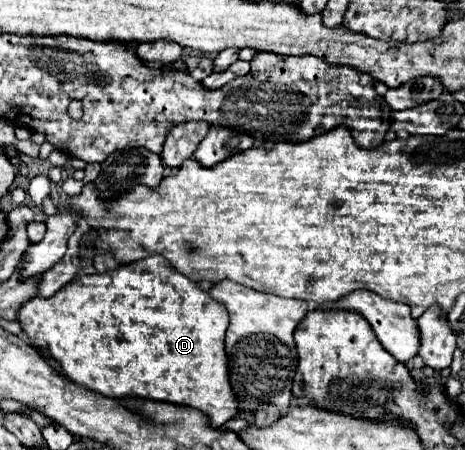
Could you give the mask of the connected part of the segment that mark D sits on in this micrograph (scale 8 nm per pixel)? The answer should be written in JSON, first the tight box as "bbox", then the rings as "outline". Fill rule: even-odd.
{"bbox":[17,255,239,427],"outline":[[[151,255],[147,259],[139,259],[135,263],[125,263],[119,269],[115,269],[113,273],[93,273],[93,275],[81,275],[77,279],[73,279],[71,283],[67,283],[63,289],[59,289],[53,297],[33,297],[31,301],[27,301],[21,309],[19,309],[19,317],[17,321],[21,323],[23,331],[27,333],[27,337],[31,339],[31,345],[35,345],[39,351],[47,351],[63,369],[63,373],[73,381],[79,383],[91,391],[97,391],[101,395],[107,397],[143,397],[143,399],[153,399],[153,401],[169,401],[169,403],[179,403],[179,405],[189,405],[193,409],[203,411],[213,427],[221,427],[223,423],[227,423],[237,411],[239,405],[235,401],[235,395],[231,391],[229,385],[229,371],[227,371],[227,355],[225,355],[225,331],[229,325],[229,315],[223,309],[221,303],[217,303],[215,299],[209,297],[209,293],[201,291],[191,279],[183,277],[181,273],[177,273],[177,269],[171,269],[171,265],[167,265],[165,257],[157,257]]]}

